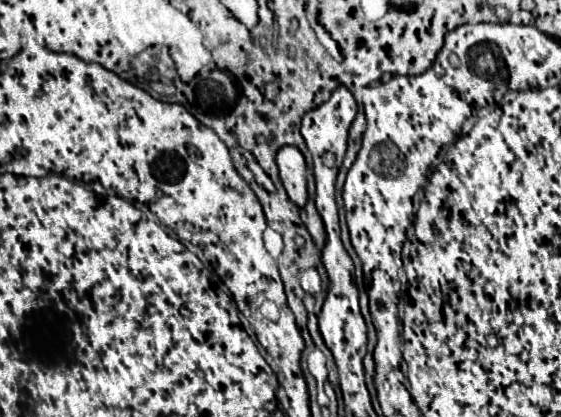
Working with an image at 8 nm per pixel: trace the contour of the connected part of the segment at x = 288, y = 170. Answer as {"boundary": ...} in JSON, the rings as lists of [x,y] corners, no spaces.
{"boundary":[[[283,146],[277,152],[277,166],[283,186],[291,202],[299,208],[307,202],[307,182],[305,182],[305,158],[297,146]]]}

